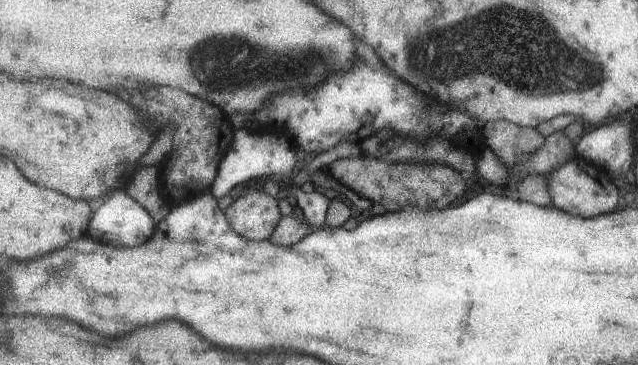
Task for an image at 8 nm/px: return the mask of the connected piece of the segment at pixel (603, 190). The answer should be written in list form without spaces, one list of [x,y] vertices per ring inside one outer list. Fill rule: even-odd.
[[[576,155],[573,160],[564,163],[558,169],[551,171],[547,175],[549,178],[549,188],[553,197],[553,205],[566,213],[575,216],[593,218],[610,213],[618,207],[620,191],[614,185],[614,180],[605,168],[591,169],[590,163]]]

